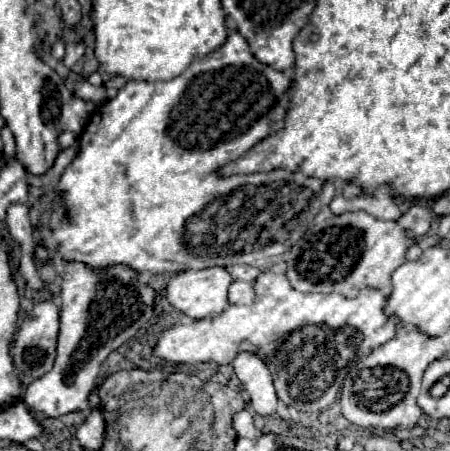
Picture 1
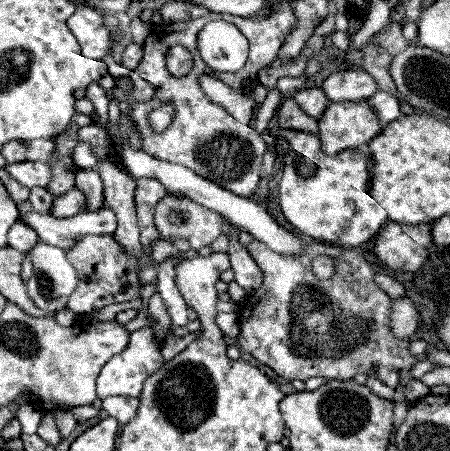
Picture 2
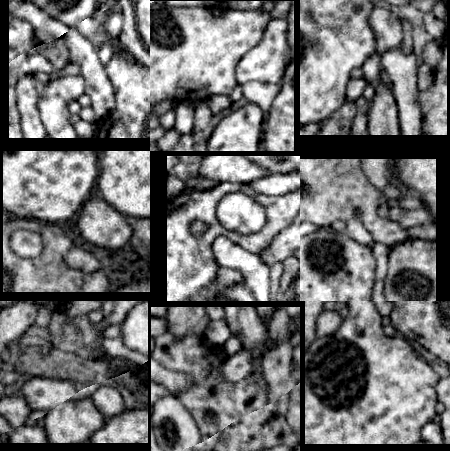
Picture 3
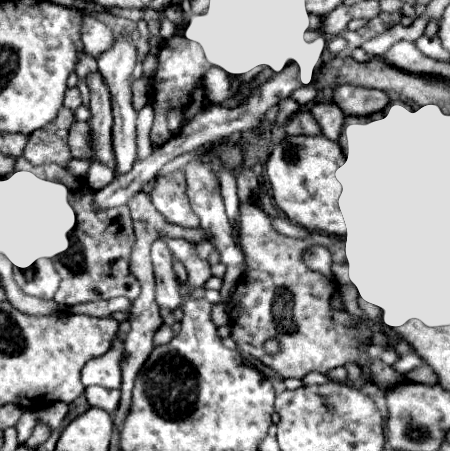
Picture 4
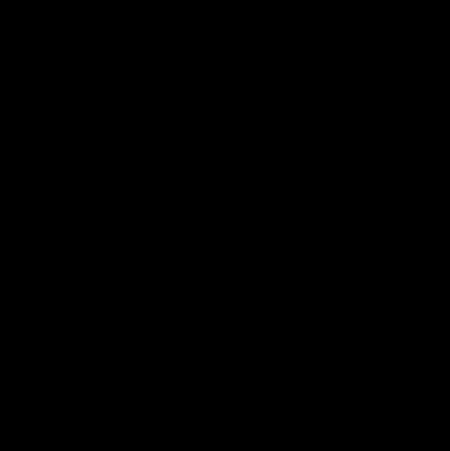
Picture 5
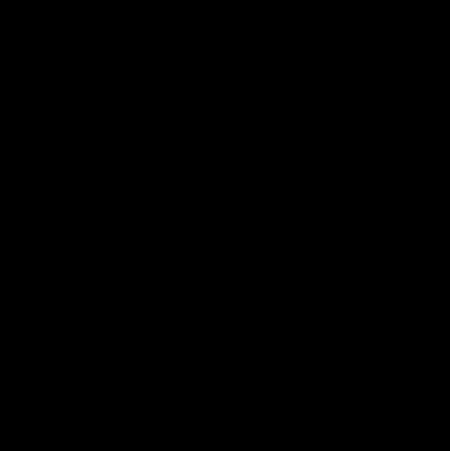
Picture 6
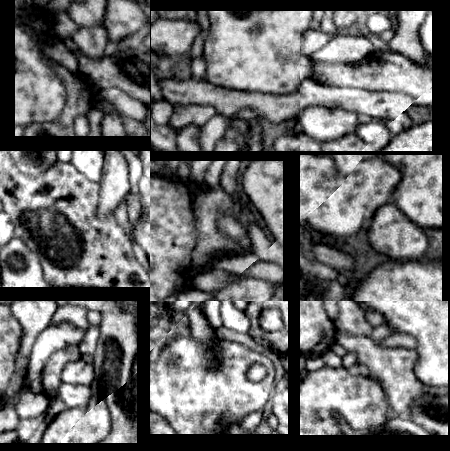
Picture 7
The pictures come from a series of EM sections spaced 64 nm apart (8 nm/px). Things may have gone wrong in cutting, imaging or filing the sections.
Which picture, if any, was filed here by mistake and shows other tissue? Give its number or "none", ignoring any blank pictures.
1

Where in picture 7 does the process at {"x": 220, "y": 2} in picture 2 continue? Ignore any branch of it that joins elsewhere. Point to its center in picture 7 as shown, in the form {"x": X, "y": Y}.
{"x": 167, "y": 38}

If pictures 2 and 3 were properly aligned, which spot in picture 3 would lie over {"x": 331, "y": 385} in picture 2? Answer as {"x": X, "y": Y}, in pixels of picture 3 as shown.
{"x": 314, "y": 230}

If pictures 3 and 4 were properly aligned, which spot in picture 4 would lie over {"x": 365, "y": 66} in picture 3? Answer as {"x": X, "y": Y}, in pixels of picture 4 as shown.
{"x": 80, "y": 76}

